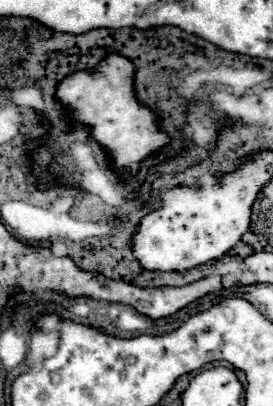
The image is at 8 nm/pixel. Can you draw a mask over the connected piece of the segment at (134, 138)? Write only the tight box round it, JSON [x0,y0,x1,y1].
[56,55,170,177]

